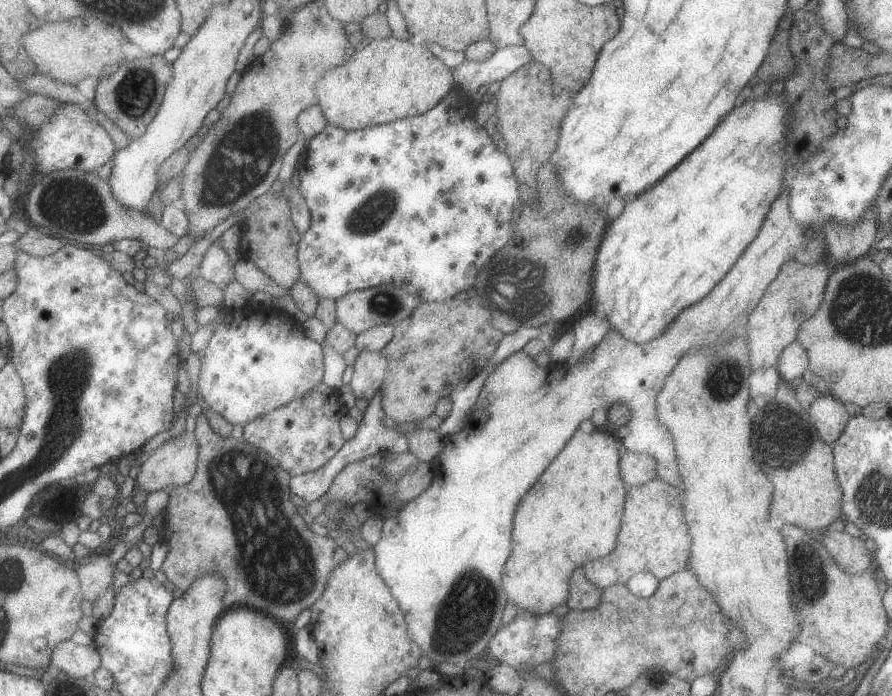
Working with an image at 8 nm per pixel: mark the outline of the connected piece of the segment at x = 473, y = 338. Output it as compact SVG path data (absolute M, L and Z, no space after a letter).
M446 300L446 302L426 302L410 320L397 324L395 339L383 350L389 358L390 374L383 387L384 406L387 416L400 424L419 422L437 414L438 403L450 397L454 389L461 383L478 376L488 366L493 356L497 354L505 336L502 329L495 324L494 315L496 308L486 306L487 302L474 304L476 300Z

